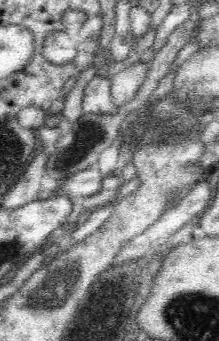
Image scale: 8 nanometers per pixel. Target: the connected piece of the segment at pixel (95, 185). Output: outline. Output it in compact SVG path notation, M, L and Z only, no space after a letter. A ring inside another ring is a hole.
M84 169L57 182L55 186L55 195L63 195L69 199L75 197L86 197L97 193L101 189L103 176L99 170Z

